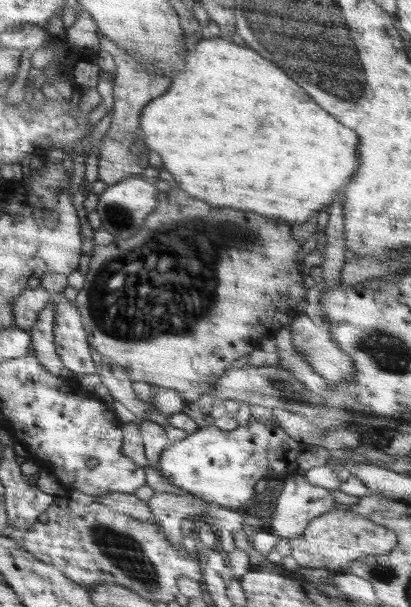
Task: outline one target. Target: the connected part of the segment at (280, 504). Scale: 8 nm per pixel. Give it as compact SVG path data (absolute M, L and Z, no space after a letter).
M295 475L275 496L275 505L268 519L269 530L283 537L297 537L309 521L336 510L331 490L307 483Z

